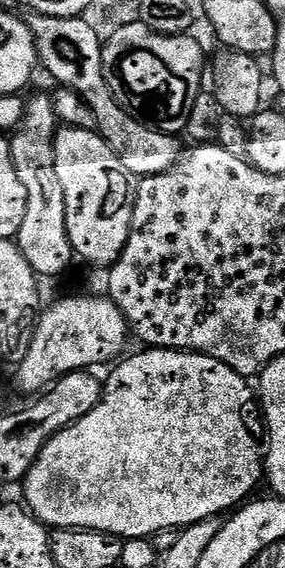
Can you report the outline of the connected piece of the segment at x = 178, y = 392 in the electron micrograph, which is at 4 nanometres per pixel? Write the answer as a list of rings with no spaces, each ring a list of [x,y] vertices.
[[[143,348],[140,351],[140,354],[135,354],[132,358],[124,357],[114,367],[116,370],[105,378],[103,398],[97,404],[97,408],[93,408],[89,416],[77,420],[72,426],[67,426],[61,432],[57,432],[57,436],[50,438],[45,448],[41,448],[33,468],[29,468],[27,477],[21,483],[23,494],[27,497],[25,506],[44,526],[55,530],[98,530],[101,534],[116,534],[118,538],[124,540],[151,538],[162,530],[178,532],[183,527],[192,526],[206,518],[219,518],[234,511],[236,507],[250,499],[247,497],[254,492],[255,485],[264,477],[265,462],[261,457],[260,443],[259,446],[255,443],[255,438],[251,435],[246,420],[243,419],[243,413],[246,412],[251,398],[253,402],[252,383],[242,378],[237,372],[233,372],[233,368],[221,364],[221,360],[213,360],[204,354],[154,348]]]

